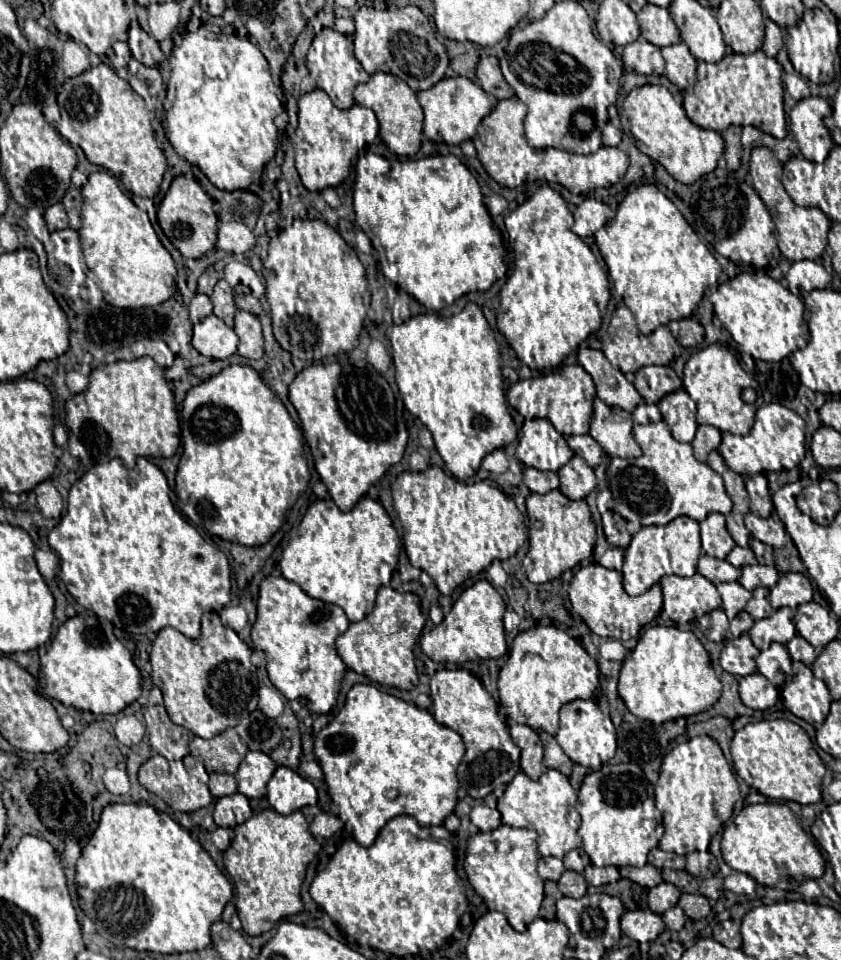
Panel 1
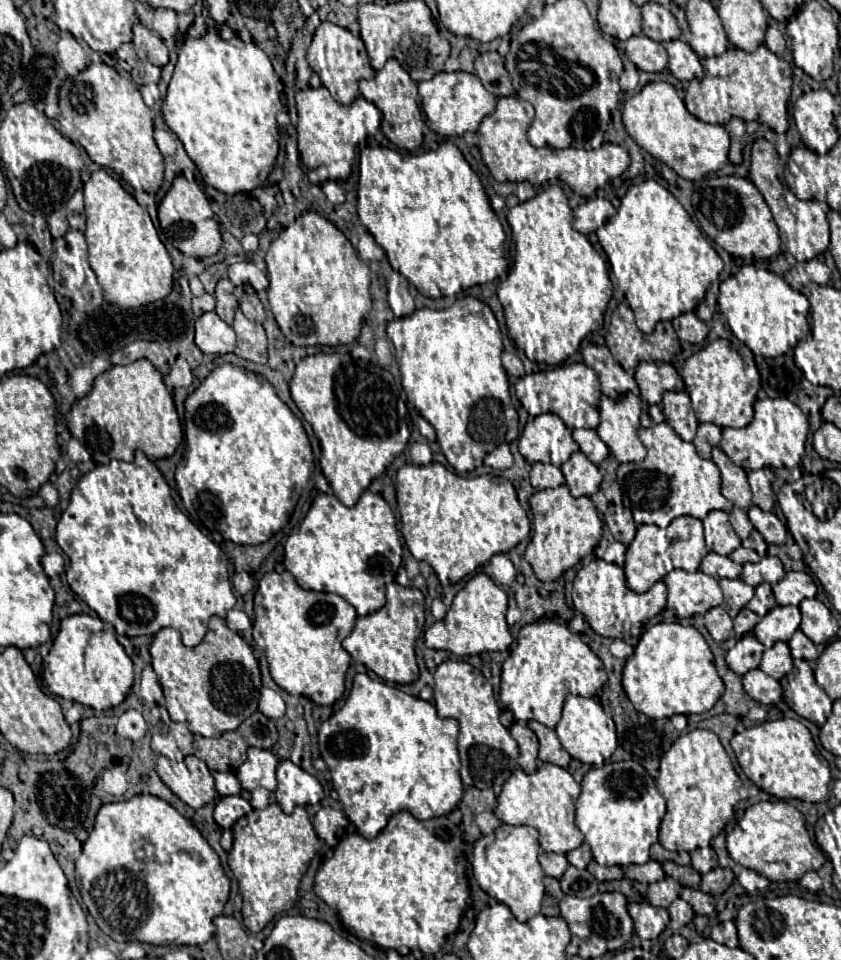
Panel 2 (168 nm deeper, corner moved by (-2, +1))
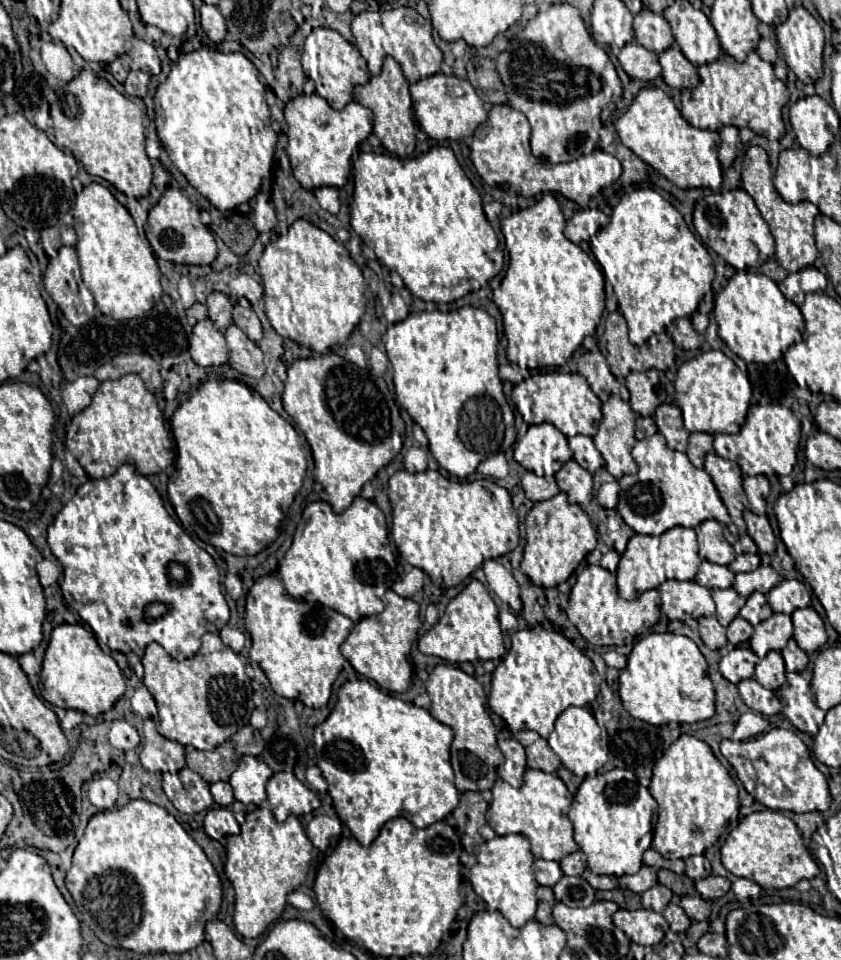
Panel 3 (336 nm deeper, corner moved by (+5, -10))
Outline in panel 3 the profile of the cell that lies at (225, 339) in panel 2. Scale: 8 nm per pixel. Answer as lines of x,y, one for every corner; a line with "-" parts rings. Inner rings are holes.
209,318
195,324
189,338
188,352
199,366
219,366
229,360
225,338

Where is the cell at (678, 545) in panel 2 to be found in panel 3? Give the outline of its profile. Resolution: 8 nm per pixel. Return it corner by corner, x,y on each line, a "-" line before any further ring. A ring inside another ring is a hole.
675,526
667,532
663,532
661,536
635,534
619,560
619,568
617,568
619,596
625,600
635,600
645,590
657,588
665,582
666,578
693,580
699,564
701,564
701,560
697,554
697,536
695,536
693,528

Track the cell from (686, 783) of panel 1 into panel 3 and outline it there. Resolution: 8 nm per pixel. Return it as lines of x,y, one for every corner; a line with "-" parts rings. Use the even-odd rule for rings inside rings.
681,734
655,762
649,792
659,804
651,848
657,850
663,858
677,860
703,854
719,840
729,822
734,822
734,828
739,823
740,802
736,781
731,778
729,770
713,756
709,744
697,740
695,736

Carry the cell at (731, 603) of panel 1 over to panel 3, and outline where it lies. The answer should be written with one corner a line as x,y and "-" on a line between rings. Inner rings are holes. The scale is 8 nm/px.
733,588
713,590
713,600
717,604
717,620
721,626
729,626
731,620
745,606
745,598
741,594
737,594

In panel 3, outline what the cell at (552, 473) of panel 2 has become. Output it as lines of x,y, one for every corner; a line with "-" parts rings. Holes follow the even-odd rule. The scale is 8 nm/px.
525,472
525,476
521,478
521,486
531,502
543,502
559,494
559,486
553,476
537,476
533,472

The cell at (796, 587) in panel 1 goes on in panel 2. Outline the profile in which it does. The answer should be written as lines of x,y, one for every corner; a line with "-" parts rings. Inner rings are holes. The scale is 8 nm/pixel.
790,571
782,581
772,585
778,605
800,605
800,601
816,595
816,583
808,573

